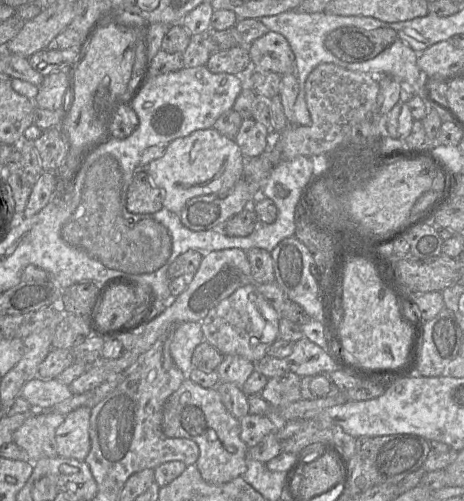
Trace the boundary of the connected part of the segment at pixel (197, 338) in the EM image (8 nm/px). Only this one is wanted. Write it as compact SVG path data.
M183 322L173 328L173 340L170 354L176 366L188 374L192 368L192 354L195 348L204 341L200 322Z

